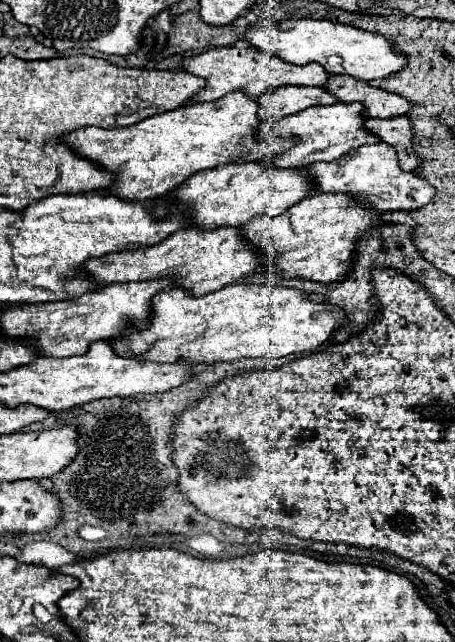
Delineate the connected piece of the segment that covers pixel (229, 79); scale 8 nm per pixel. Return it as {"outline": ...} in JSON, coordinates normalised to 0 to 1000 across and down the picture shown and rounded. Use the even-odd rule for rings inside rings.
{"outline":[[[519,72],[470,75],[470,78],[453,78],[453,81],[422,87],[422,90],[404,90],[400,109],[453,125],[453,134],[431,150],[422,150],[418,159],[470,159],[470,156],[479,156],[479,153],[488,153],[488,150],[497,150],[501,143],[514,143],[514,140],[532,140],[541,150],[567,153],[567,150],[593,143],[598,137],[633,134],[633,131],[712,134],[716,121],[721,121],[712,106],[703,106],[690,97],[673,100],[673,103],[651,103],[651,100],[633,100],[633,97],[607,90],[607,87],[585,87],[571,78],[519,75]]]}

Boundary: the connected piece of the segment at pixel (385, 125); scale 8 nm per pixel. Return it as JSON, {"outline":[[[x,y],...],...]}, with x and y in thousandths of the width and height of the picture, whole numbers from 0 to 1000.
{"outline":[[[870,181],[870,184],[809,184],[804,187],[804,202],[822,206],[840,221],[857,224],[875,237],[875,252],[884,265],[910,268],[919,262],[919,246],[905,234],[905,202],[901,202],[901,187],[892,181]]]}

